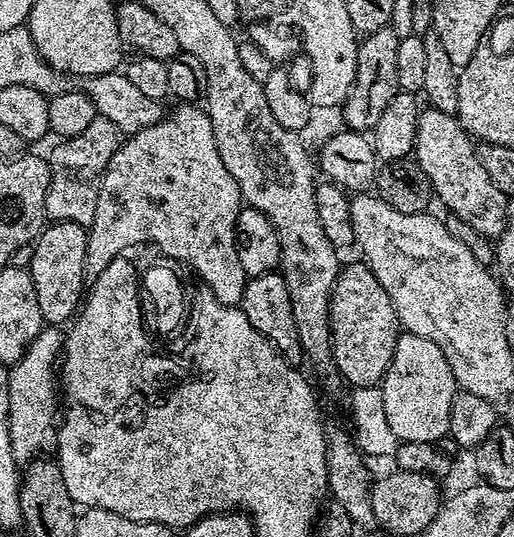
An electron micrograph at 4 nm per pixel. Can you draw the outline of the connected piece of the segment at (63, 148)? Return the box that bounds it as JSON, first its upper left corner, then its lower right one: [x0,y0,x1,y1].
[45,114,124,228]

